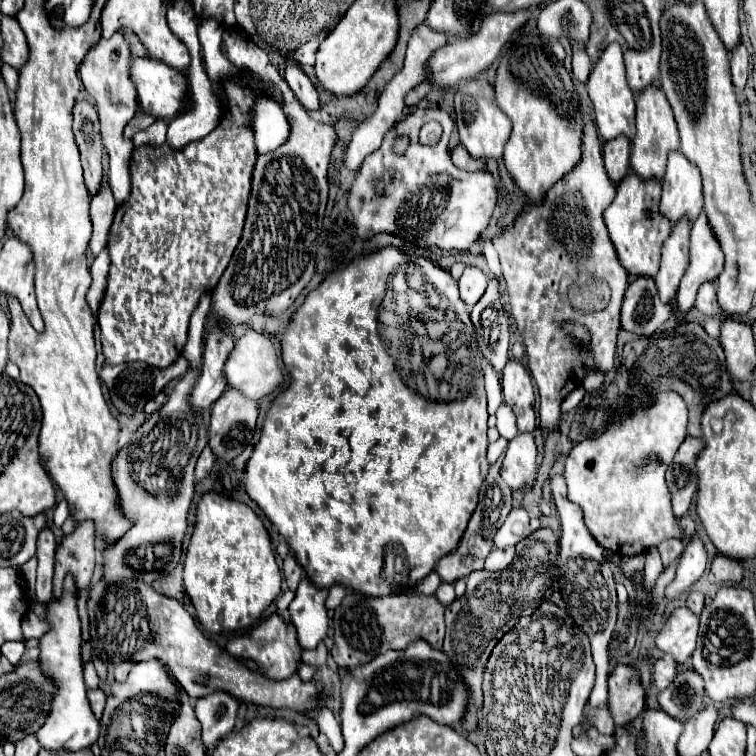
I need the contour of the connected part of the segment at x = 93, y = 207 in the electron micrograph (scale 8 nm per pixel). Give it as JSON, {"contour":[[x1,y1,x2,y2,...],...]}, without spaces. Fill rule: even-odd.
{"contour":[[104,177,104,187,102,191,92,197,90,201,90,219,92,219,92,239,90,239,90,251,98,255,106,247,106,237,108,229,112,225,116,211,116,203,112,197,112,191,108,187,108,179]]}

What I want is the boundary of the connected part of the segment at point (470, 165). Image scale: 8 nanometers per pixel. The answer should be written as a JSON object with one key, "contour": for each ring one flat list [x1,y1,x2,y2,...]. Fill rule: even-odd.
{"contour":[[456,145,452,149,452,163,464,171,488,171,488,161,486,159,472,159,462,145]]}

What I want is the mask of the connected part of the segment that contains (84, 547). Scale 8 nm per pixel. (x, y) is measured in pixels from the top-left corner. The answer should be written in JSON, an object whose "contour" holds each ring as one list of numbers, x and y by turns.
{"contour":[[90,521,80,523,74,533,66,535,56,549,56,571,54,571,54,597,60,599,64,593,64,577,72,575,78,591,90,585,94,573,94,525]]}

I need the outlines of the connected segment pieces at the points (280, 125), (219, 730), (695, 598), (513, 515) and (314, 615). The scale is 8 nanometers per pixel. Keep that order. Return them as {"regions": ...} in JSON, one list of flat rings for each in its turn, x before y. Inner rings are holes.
{"regions":[[[256,97,252,105,252,131,258,151,274,151,280,141,286,141,286,121,282,109,266,97]],[[216,691,208,697,200,697,196,699,194,709,202,725,202,741,208,749,212,749,234,729,238,701,228,693]],[[692,591,692,593,688,595,688,599,686,599,686,607,688,607,692,613,700,615,700,611,702,611,702,607,704,607,704,595,702,595,700,591]],[[518,507,512,509,510,515,506,517,504,525,498,529,496,537,494,537,494,547,506,547,506,545,516,545,518,541,526,539,530,535,530,517,526,513,526,509]],[[302,579,294,601,290,603,290,623,296,629,296,637,300,647,316,649,316,645,326,637,328,631,328,615,324,601,328,597,328,589,318,589,308,579]]]}

